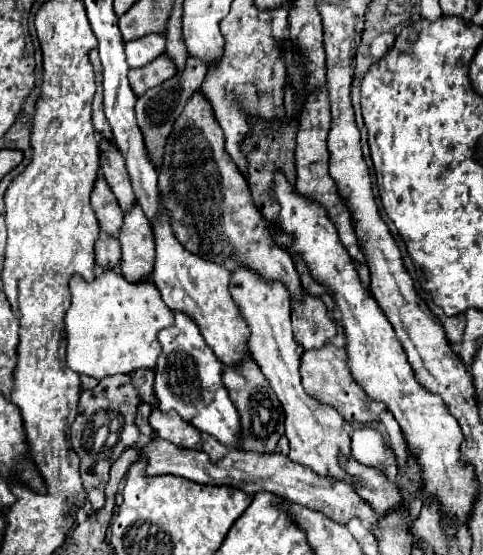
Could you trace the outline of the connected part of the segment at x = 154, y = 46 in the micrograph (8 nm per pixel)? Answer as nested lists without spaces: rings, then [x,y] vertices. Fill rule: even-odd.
[[[146,34],[134,42],[126,42],[126,62],[130,68],[142,68],[160,54],[164,54],[164,34]]]

